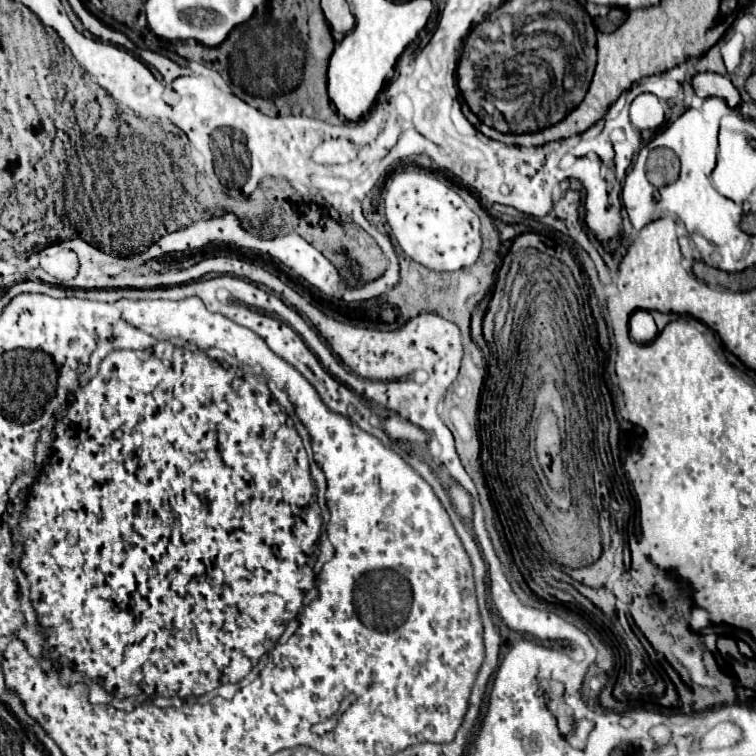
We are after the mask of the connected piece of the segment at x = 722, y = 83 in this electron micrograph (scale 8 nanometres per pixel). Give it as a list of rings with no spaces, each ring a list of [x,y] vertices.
[[[697,73],[693,77],[693,89],[699,97],[721,97],[727,101],[731,109],[735,109],[741,101],[739,91],[733,87],[733,83],[725,75],[717,73]]]

